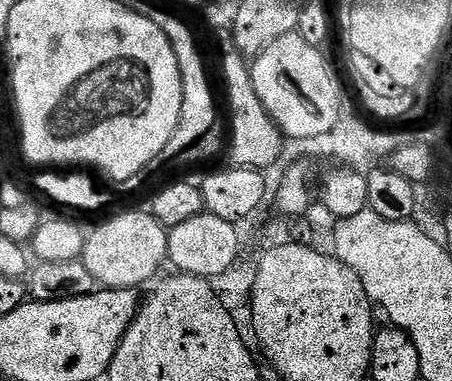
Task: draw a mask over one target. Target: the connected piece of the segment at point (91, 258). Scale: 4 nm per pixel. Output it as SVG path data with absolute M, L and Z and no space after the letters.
M145 211L121 213L103 222L94 233L90 232L85 238L83 260L98 286L137 289L144 281L152 282L158 276L157 268L166 264L168 255L169 234L165 226L153 218L152 212Z

